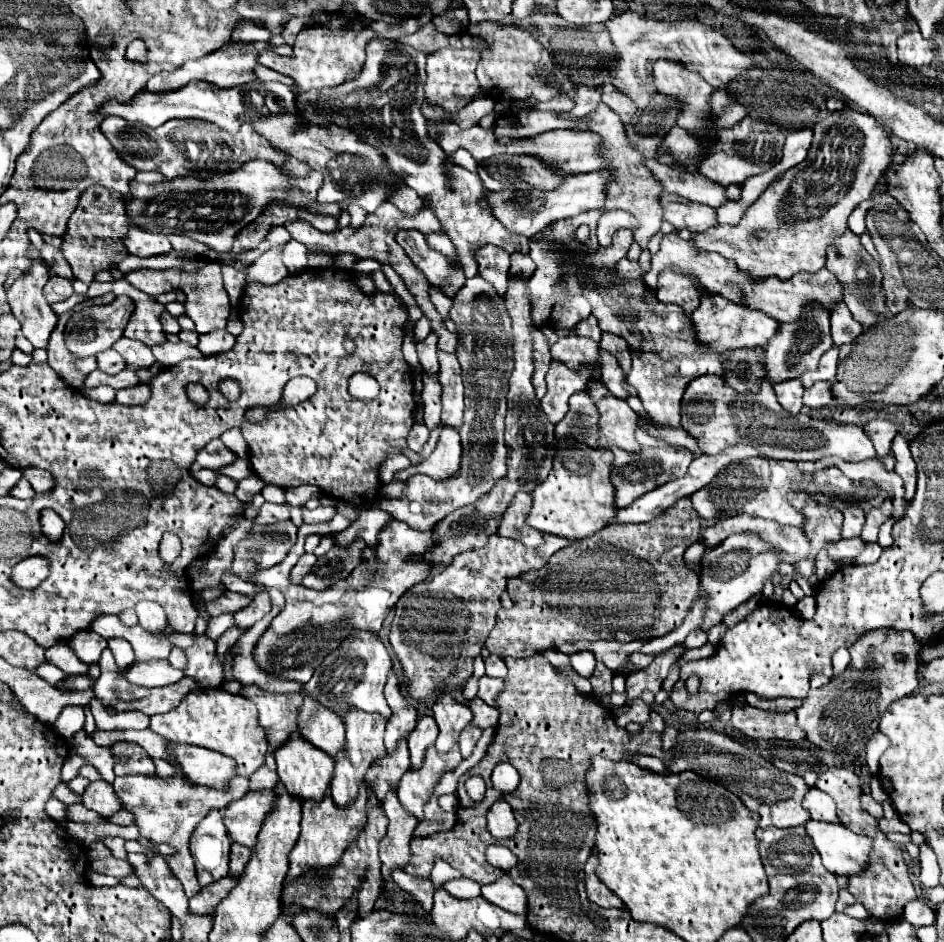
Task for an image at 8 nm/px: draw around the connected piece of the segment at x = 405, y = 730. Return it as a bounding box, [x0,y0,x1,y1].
[385,672,417,750]

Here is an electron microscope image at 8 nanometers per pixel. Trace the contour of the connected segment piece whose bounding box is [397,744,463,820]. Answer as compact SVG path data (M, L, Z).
M455 744L453 750L449 752L439 752L435 746L429 746L429 752L425 752L423 766L419 770L405 772L405 776L401 778L401 784L397 790L401 804L421 820L423 806L431 798L433 786L447 770L455 768L461 760L463 758L459 752L459 744Z

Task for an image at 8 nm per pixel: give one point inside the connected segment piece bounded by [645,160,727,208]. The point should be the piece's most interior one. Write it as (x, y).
(695, 187)

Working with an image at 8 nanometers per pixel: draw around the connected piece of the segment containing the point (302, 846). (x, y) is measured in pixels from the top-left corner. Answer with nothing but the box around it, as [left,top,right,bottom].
[285,784,367,884]

